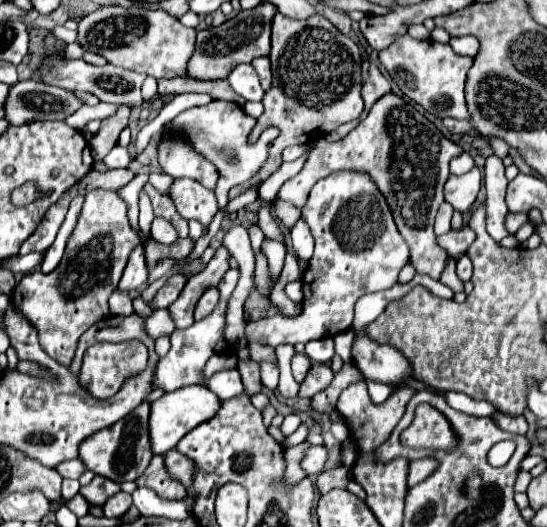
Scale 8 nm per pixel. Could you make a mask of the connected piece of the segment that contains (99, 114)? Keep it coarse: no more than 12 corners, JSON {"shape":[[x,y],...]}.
{"shape":[[111,104],[95,108],[81,106],[65,122],[73,128],[83,128],[89,120],[111,116],[115,108]]}

